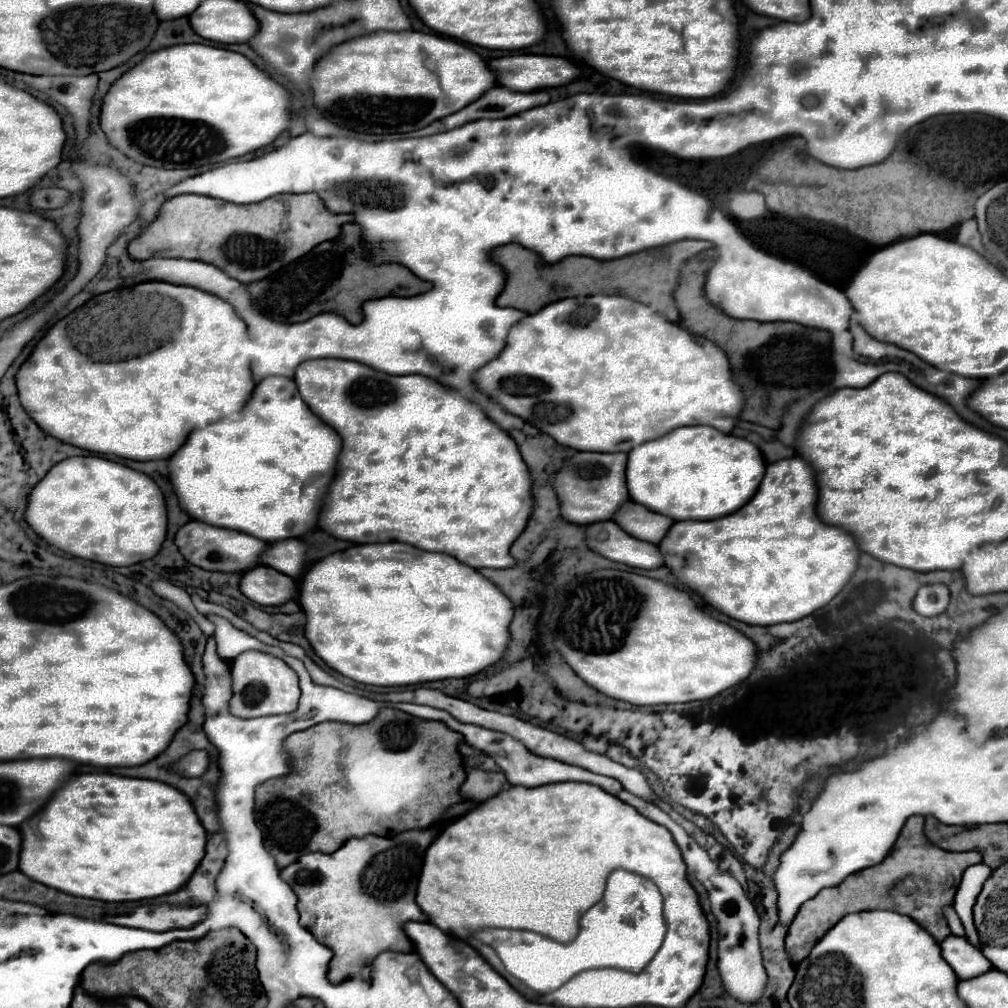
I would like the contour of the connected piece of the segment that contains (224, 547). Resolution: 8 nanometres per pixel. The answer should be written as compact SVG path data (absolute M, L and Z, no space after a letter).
M201 521L185 523L175 535L175 545L191 565L207 571L225 571L225 573L245 573L247 569L253 569L259 563L259 553L263 553L263 549L267 547L265 541L251 537L247 533L213 527Z

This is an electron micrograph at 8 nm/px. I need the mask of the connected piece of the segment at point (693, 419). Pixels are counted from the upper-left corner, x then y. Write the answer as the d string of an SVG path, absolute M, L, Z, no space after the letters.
M591 295L591 297L583 297L583 301L579 301L579 299L561 299L561 301L545 305L539 313L527 315L523 321L519 321L511 329L505 349L493 361L483 365L483 369L479 369L475 373L473 381L475 381L475 385L481 393L489 395L507 413L513 413L513 415L521 417L523 421L537 427L541 433L551 435L559 445L571 447L575 451L601 451L601 453L623 451L623 453L629 453L635 445L641 445L643 441L663 437L671 429L683 427L683 425L709 425L709 427L715 427L721 433L731 433L735 423L739 421L739 413L743 409L741 387L733 381L727 355L715 343L711 343L703 337L691 335L689 331L685 331L677 323L667 321L663 315L653 311L649 305L639 303L639 301L631 301L631 299L621 297L621 295Z

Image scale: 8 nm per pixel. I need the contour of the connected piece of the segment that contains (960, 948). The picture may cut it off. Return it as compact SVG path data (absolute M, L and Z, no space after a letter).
M949 935L941 943L941 955L959 979L971 979L991 969L991 963L965 937Z

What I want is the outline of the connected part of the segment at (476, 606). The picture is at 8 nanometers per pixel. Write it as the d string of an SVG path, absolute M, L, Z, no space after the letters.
M373 543L373 545L353 545L345 551L337 551L327 555L325 559L317 561L301 579L299 585L299 603L305 611L307 623L305 623L305 637L311 643L313 651L335 671L341 675L365 683L365 685L379 685L379 687L403 687L403 685L419 685L427 681L437 681L437 679L453 679L453 677L471 677L485 667L497 663L511 639L509 635L509 623L513 617L513 603L495 587L489 579L479 575L479 571L455 561L455 557L445 555L445 553L431 553L417 549L407 543Z

